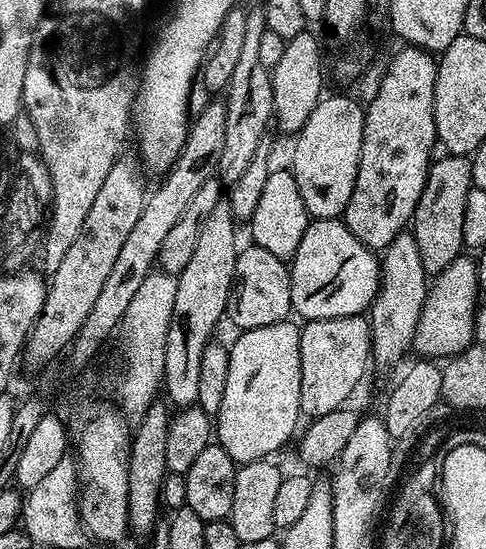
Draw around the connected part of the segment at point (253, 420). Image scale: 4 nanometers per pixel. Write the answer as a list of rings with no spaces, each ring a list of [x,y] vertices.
[[[286,320],[267,324],[267,328],[242,330],[236,335],[233,346],[228,347],[229,367],[227,368],[227,388],[223,391],[222,406],[215,415],[215,442],[238,464],[260,462],[273,456],[280,446],[289,442],[289,437],[299,430],[297,421],[302,421],[299,388],[301,387],[301,326],[296,321]]]

